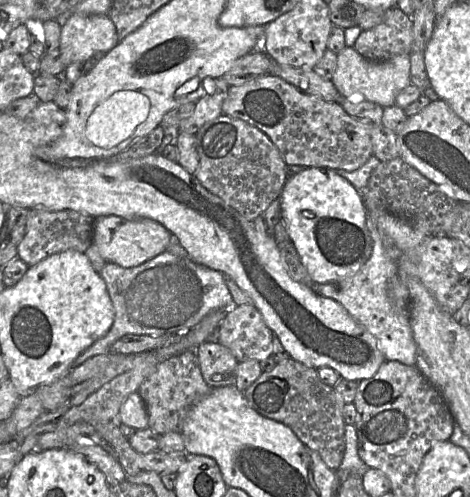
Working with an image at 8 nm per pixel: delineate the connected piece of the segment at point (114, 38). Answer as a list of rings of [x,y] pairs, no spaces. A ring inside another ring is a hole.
[[[77,13],[68,14],[62,21],[59,51],[62,61],[66,66],[74,62],[84,63],[96,52],[107,53],[119,43],[116,27],[108,15],[82,15]]]

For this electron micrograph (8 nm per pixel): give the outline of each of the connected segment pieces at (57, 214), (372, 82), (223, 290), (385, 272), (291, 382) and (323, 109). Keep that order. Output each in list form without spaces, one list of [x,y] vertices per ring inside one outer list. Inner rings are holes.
[[[31,208],[29,209],[26,233],[21,242],[17,244],[18,257],[32,266],[53,254],[66,250],[86,253],[86,250],[93,244],[95,219],[89,214],[70,209],[50,211]]]
[[[345,47],[337,54],[337,65],[332,83],[344,98],[360,97],[374,102],[383,108],[395,105],[395,99],[398,93],[410,84],[410,55],[397,55],[387,61],[371,61],[360,55],[354,47]]]
[[[167,250],[130,268],[106,262],[99,274],[105,280],[115,318],[108,333],[89,347],[94,351],[92,357],[110,352],[112,344],[124,335],[184,333],[212,311],[235,305],[223,273]]]
[[[369,215],[366,227],[373,241],[373,249],[362,268],[355,275],[340,281],[313,284],[312,290],[320,296],[340,303],[357,323],[376,338],[379,349],[387,361],[415,366],[417,344],[413,337],[409,314],[398,312],[389,298],[389,285],[398,274],[399,252],[396,248],[385,246],[375,221]]]
[[[292,358],[279,362],[271,371],[263,371],[244,392],[250,406],[262,416],[287,425],[311,450],[316,451],[330,469],[337,471],[343,461],[345,421],[343,402],[334,387],[325,385],[317,369]]]
[[[273,74],[230,86],[222,113],[241,119],[264,132],[276,145],[288,166],[354,171],[373,155],[373,123],[349,115],[338,102],[306,94]]]

